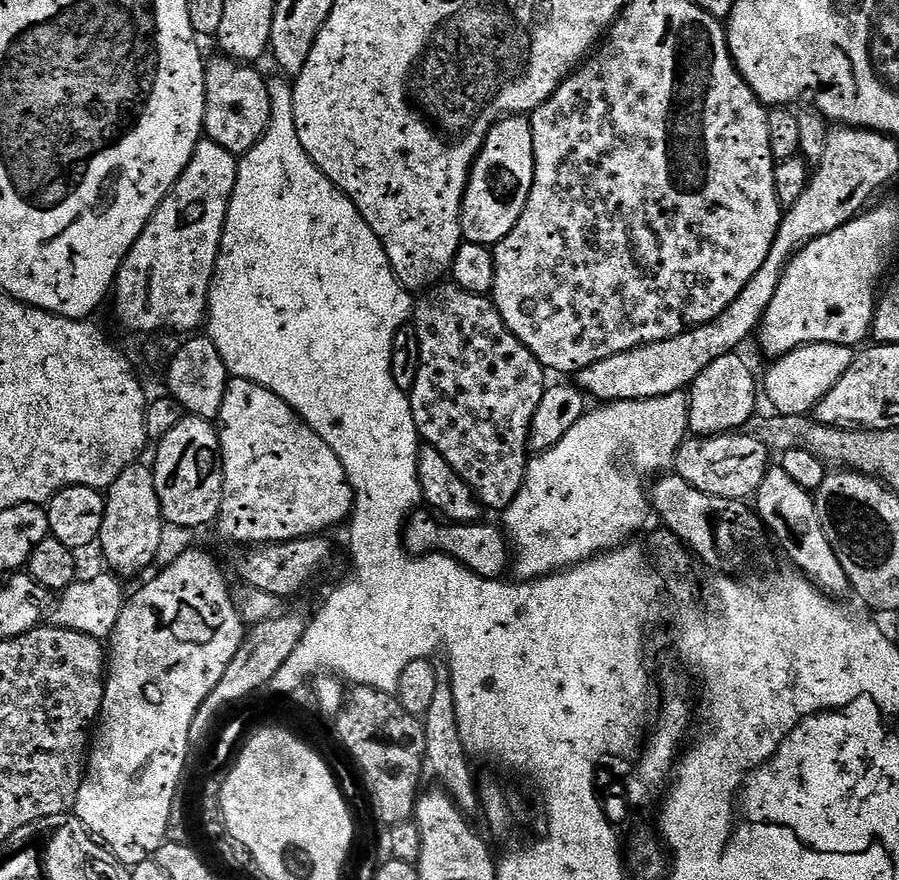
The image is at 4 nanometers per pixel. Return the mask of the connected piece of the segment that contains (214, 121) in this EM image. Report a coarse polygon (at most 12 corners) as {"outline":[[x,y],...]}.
{"outline":[[232,58],[204,70],[204,136],[243,154],[270,122],[268,85]]}

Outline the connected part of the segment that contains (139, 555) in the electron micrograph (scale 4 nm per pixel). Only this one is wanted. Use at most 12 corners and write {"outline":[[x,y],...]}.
{"outline":[[136,466],[106,489],[98,548],[121,577],[150,567],[160,505]]}

